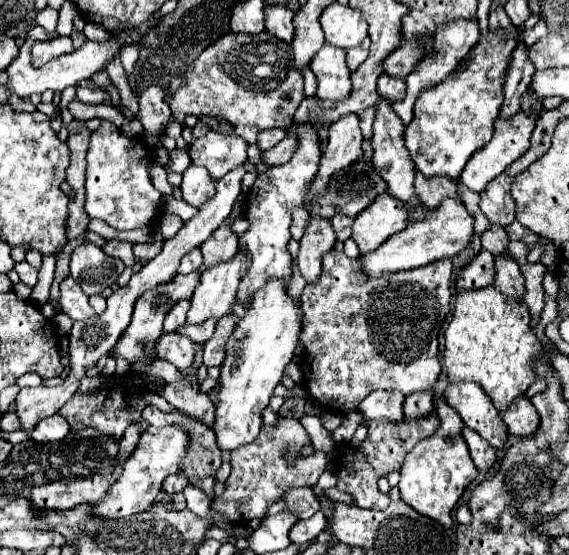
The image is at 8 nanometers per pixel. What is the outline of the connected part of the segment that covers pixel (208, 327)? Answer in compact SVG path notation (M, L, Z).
M210 318L202 325L185 324L177 333L189 337L195 343L204 343L213 335L216 323L215 318Z

